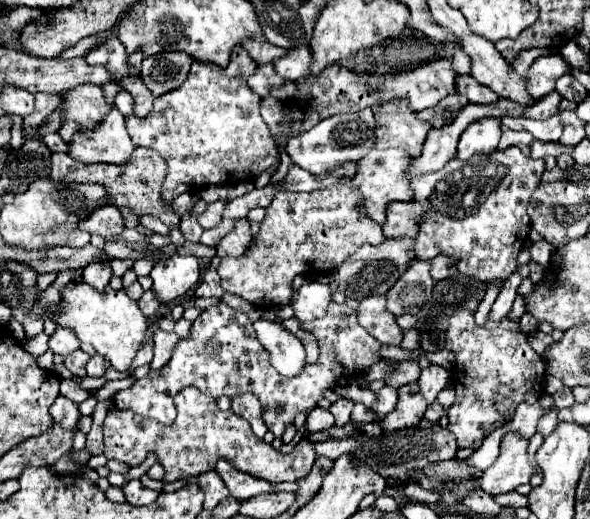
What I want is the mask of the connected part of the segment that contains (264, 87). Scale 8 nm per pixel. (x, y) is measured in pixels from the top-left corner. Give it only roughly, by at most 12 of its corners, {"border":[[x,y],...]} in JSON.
{"border":[[272,64],[260,66],[250,86],[260,98],[282,88]]}

